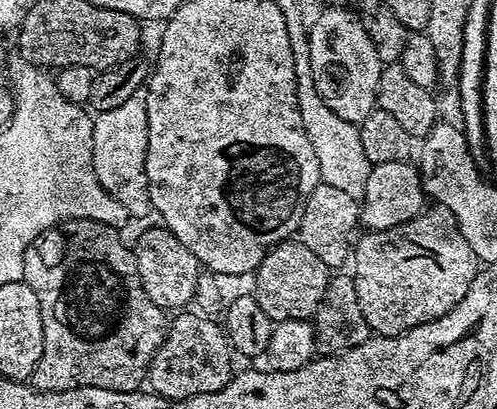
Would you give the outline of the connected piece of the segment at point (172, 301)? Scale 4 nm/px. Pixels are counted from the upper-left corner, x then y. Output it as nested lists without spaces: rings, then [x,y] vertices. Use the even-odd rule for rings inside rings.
[[[162,227],[147,229],[133,241],[133,252],[141,287],[145,289],[145,295],[157,303],[157,307],[165,311],[179,311],[194,302],[201,266],[193,251],[189,251],[189,247],[185,247],[177,235]]]

